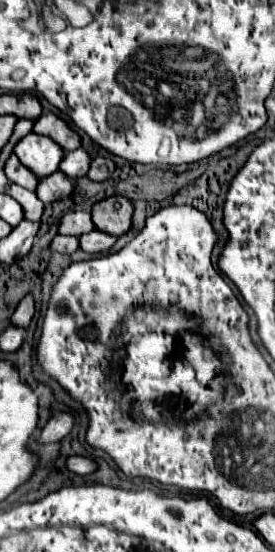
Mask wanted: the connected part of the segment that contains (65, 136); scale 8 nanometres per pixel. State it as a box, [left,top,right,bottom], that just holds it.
[33,114,81,150]

